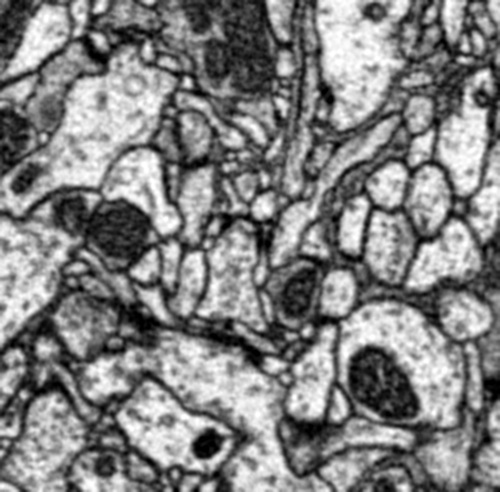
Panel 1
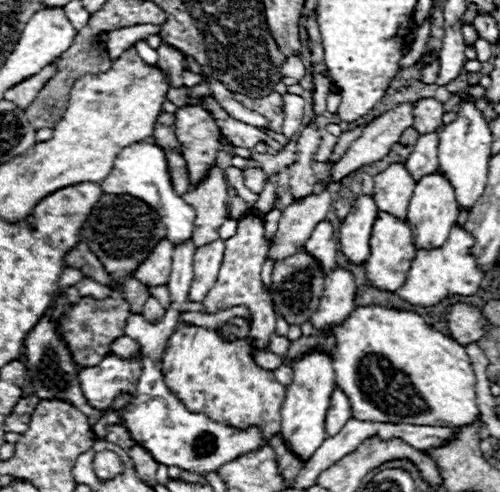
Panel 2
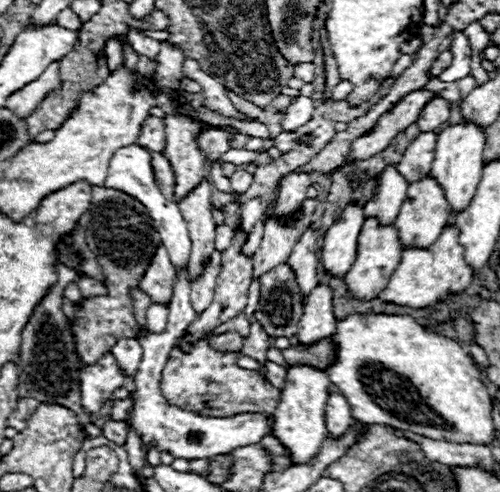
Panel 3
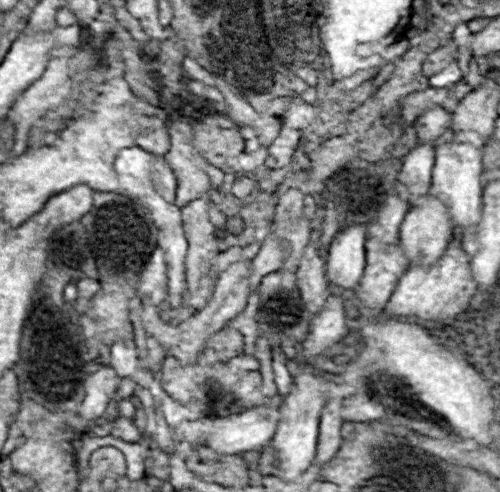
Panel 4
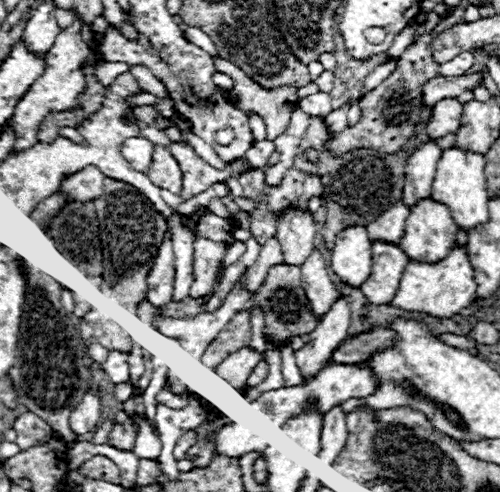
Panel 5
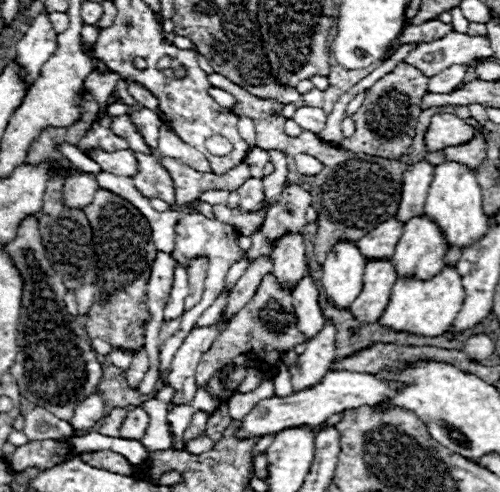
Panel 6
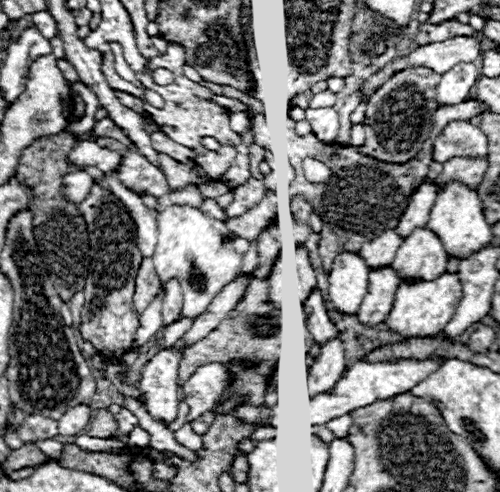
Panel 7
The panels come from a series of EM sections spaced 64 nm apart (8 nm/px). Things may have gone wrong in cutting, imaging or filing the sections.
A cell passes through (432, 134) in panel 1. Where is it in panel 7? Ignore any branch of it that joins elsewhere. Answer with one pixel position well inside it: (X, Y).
(418, 213)

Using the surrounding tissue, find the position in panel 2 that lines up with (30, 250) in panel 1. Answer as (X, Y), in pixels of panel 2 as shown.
(25, 255)

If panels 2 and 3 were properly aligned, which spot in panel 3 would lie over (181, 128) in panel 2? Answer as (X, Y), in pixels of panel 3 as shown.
(172, 131)

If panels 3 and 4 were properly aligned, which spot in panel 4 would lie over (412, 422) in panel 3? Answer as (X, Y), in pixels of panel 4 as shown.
(402, 418)

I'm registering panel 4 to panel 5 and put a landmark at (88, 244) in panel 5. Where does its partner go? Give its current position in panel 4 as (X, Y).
(80, 254)

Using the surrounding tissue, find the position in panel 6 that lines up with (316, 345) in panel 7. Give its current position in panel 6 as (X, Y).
(301, 346)

